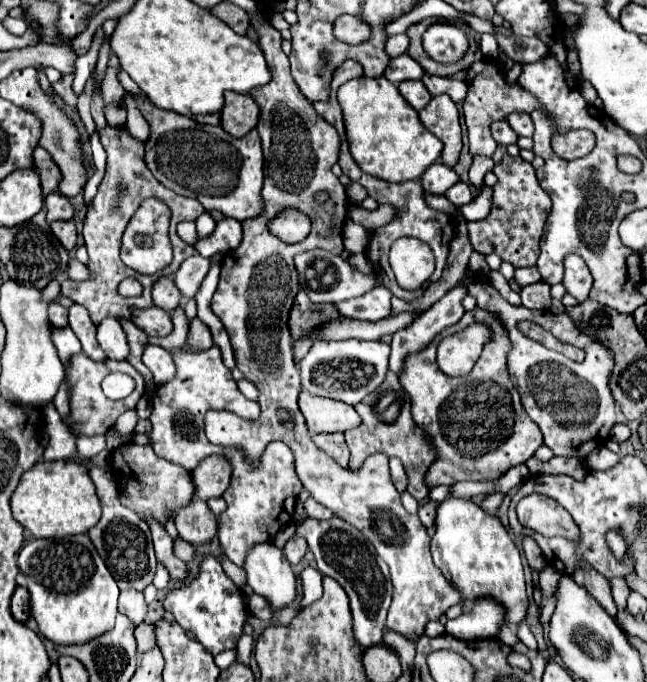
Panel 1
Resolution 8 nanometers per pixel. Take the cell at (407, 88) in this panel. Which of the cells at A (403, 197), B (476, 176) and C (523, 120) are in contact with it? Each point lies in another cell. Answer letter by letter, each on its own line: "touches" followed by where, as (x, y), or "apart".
A: apart
B: apart
C: apart

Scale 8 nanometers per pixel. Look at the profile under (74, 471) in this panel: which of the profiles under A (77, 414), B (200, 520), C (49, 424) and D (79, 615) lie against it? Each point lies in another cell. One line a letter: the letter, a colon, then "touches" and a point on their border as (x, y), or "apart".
A: apart
B: apart
C: touches (54, 460)
D: touches (58, 537)

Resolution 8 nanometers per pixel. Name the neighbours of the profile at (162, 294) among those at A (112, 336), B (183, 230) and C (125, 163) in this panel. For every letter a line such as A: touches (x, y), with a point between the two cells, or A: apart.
A: apart
B: apart
C: touches (152, 286)

